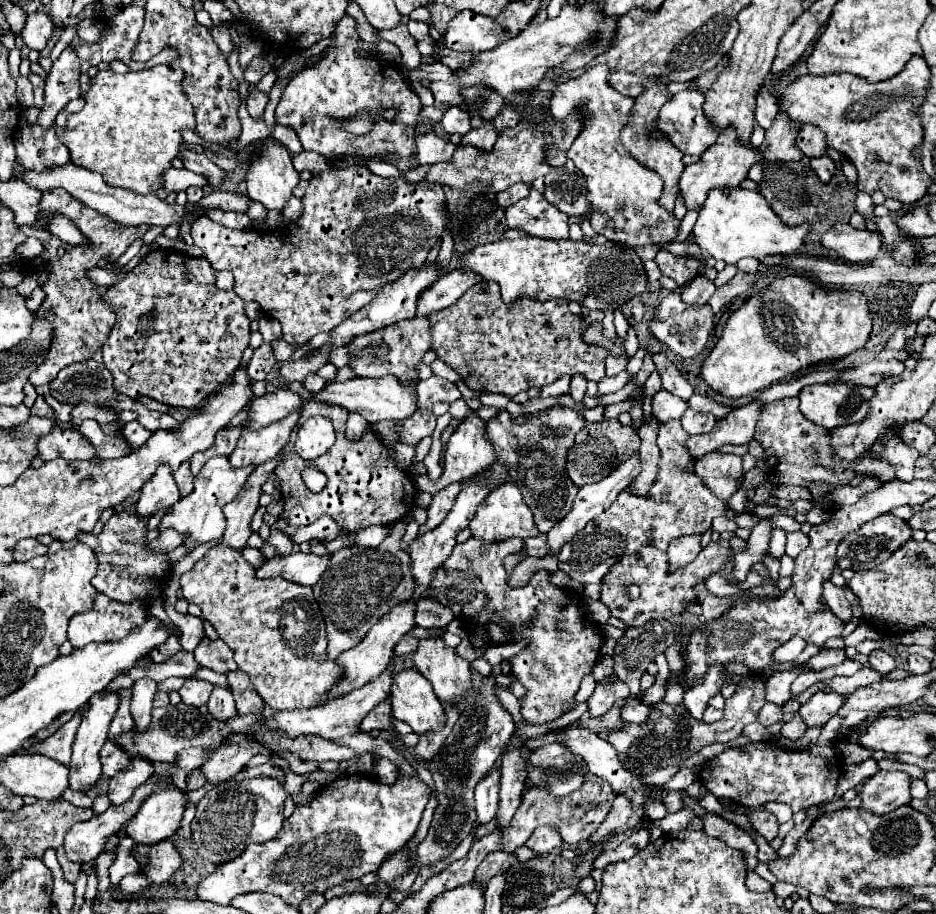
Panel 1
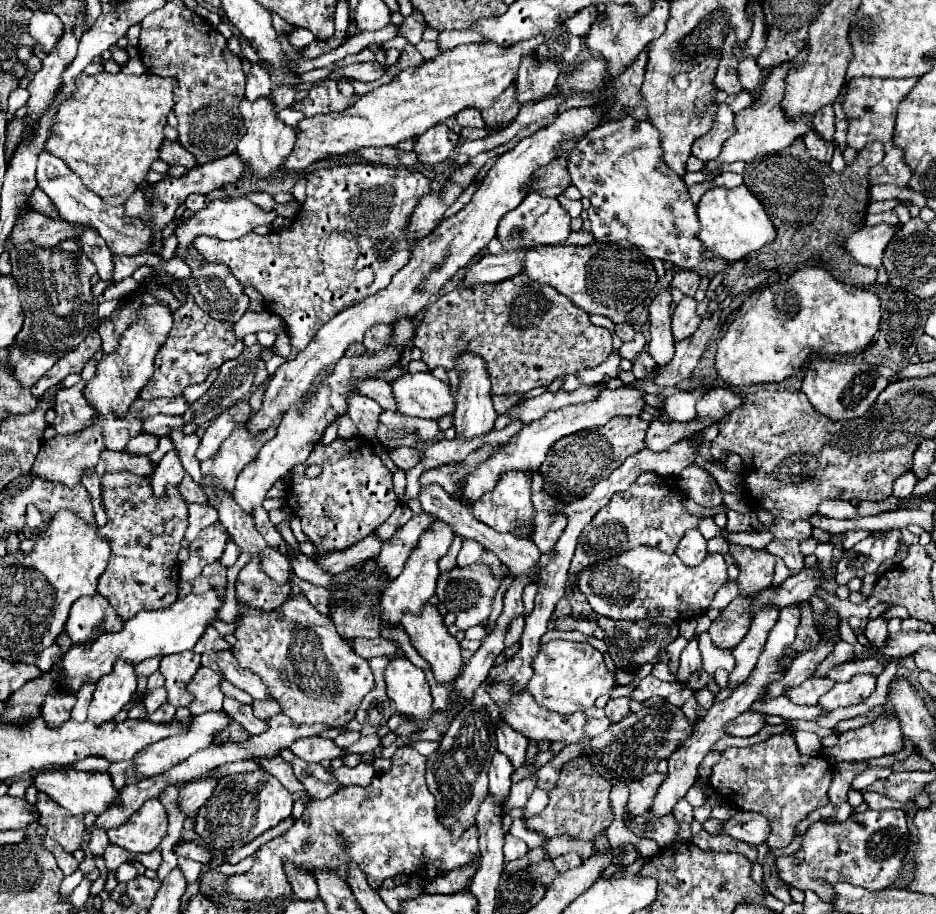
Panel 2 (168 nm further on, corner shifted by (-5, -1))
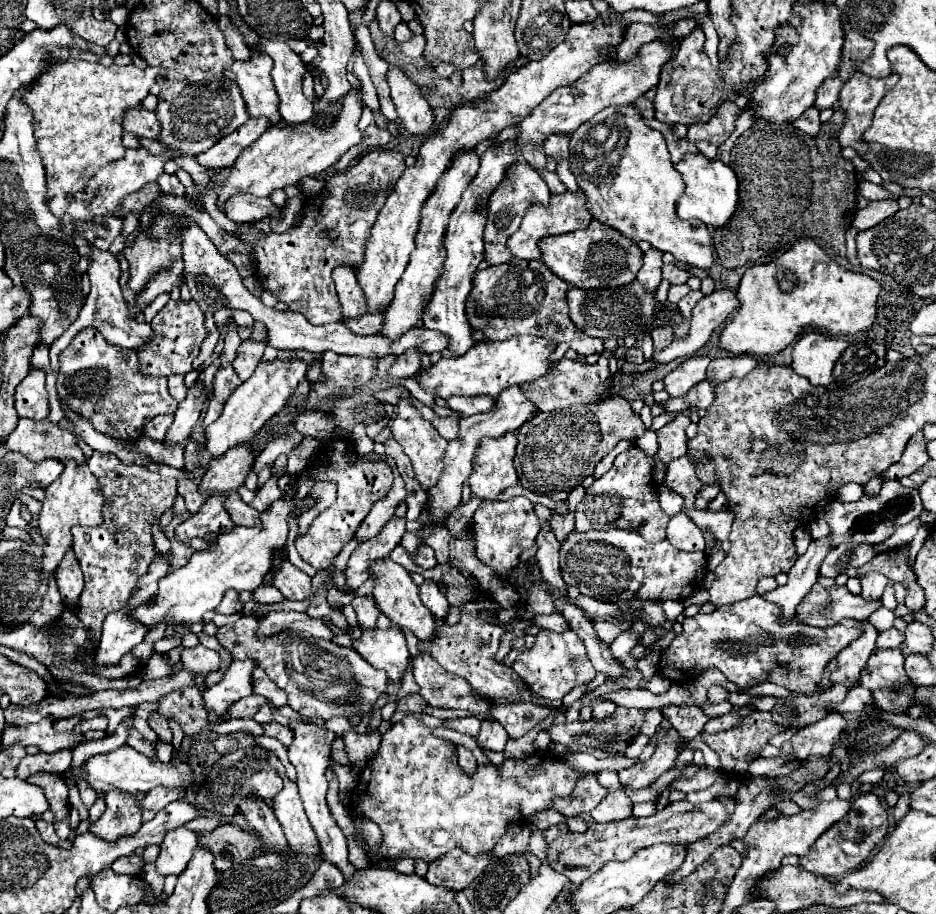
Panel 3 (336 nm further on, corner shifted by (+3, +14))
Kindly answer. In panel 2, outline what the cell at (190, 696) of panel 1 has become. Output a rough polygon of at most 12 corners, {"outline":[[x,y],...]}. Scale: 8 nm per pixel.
{"outline":[[200,667],[188,685],[190,713],[220,711],[222,675]]}

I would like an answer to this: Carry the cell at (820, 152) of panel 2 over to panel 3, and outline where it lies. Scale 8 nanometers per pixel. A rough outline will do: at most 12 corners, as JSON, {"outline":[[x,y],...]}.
{"outline":[[808,108],[794,126],[808,136],[820,132],[820,118],[816,108]]}

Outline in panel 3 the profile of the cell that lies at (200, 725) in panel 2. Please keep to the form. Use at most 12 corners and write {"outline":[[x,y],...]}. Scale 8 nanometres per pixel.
{"outline":[[234,660],[202,692],[204,710],[222,716],[250,696],[254,660]]}

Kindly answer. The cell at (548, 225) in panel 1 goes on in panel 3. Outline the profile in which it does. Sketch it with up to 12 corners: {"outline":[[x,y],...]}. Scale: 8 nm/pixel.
{"outline":[[528,162],[514,164],[490,198],[484,258],[510,262],[506,240],[550,190]]}

